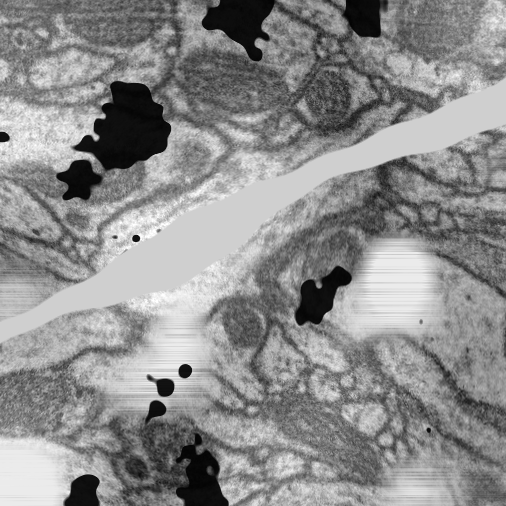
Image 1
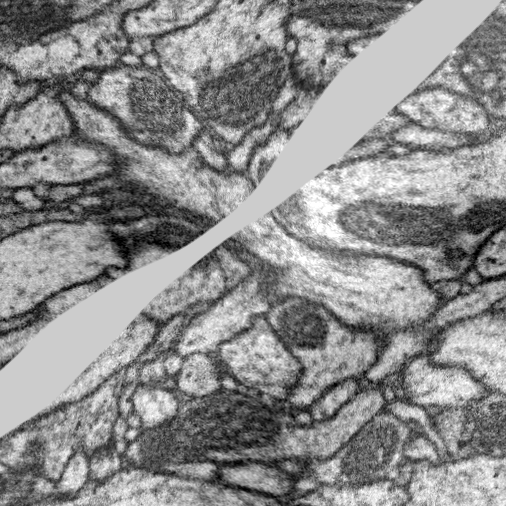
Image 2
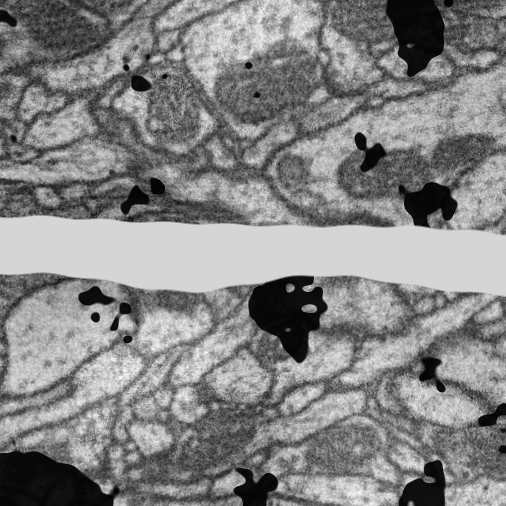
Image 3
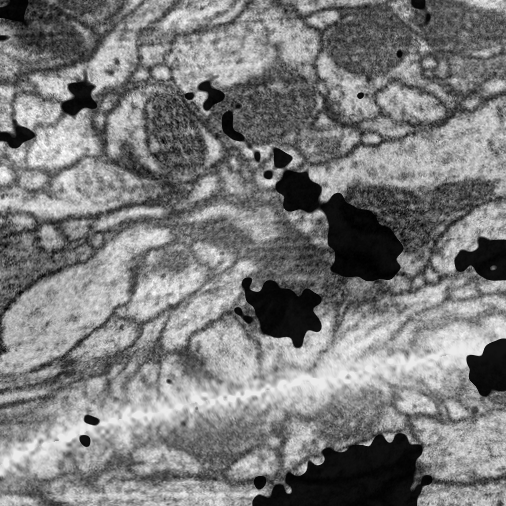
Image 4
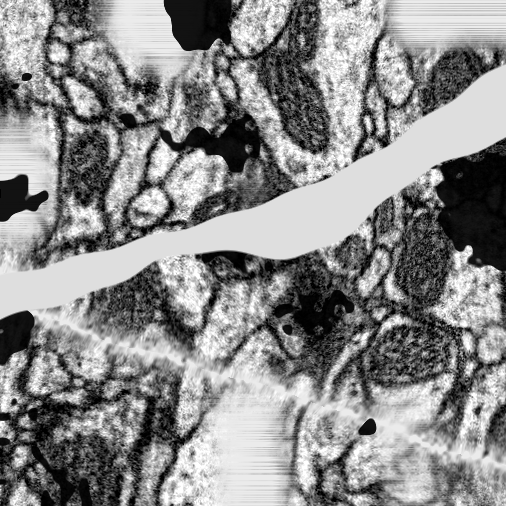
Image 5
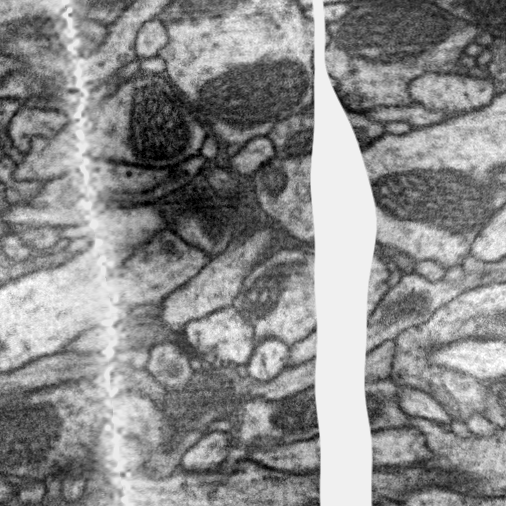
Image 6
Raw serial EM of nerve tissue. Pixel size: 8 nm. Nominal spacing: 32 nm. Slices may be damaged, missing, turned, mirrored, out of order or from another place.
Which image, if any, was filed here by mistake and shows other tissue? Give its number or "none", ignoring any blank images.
none

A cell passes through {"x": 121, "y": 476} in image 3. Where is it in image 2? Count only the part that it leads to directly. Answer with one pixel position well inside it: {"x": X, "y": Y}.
{"x": 120, "y": 427}

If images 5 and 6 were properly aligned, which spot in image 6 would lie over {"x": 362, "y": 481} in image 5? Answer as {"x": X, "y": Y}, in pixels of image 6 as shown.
{"x": 23, "y": 166}

